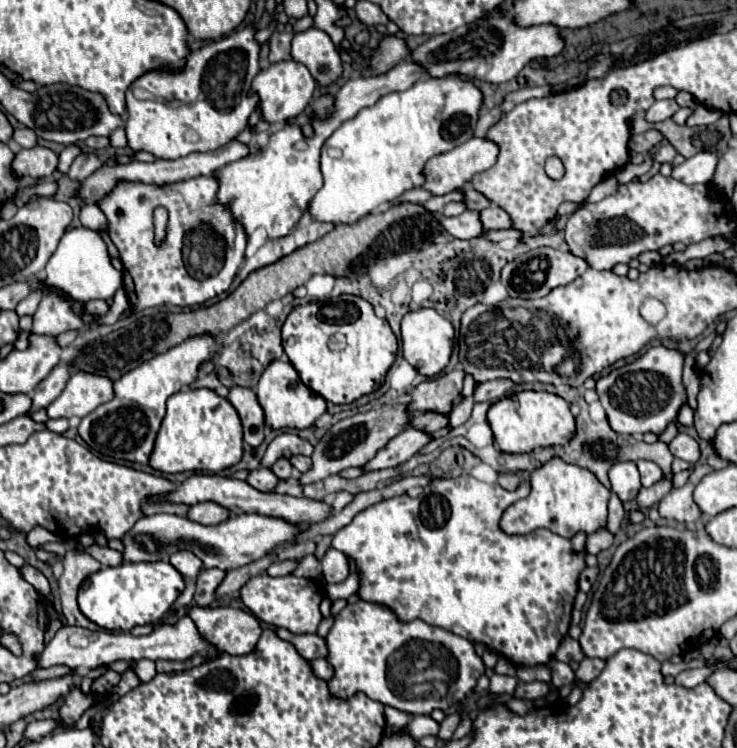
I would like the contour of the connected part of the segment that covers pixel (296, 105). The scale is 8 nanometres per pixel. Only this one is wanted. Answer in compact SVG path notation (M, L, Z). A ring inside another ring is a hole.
M281 61L269 65L265 71L259 71L259 75L253 81L253 93L257 93L261 101L263 119L269 123L283 123L289 117L299 115L305 105L311 101L315 91L315 79L311 77L309 69L297 61Z

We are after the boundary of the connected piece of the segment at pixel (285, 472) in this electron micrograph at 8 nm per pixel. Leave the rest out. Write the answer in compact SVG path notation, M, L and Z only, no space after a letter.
M279 459L277 463L273 463L271 471L279 477L279 479L287 479L291 475L291 463L287 459Z

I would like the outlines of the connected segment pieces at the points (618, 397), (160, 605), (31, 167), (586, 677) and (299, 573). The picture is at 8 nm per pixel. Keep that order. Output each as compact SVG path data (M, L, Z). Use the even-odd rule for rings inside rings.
M651 347L637 361L611 371L597 379L597 395L607 413L609 425L621 435L633 433L661 433L671 421L675 421L679 407L687 401L685 387L681 383L683 355L665 347Z
M121 563L119 567L103 567L85 579L79 591L79 607L81 613L101 629L131 631L135 625L155 623L167 615L183 589L183 577L171 563Z
M33 147L21 149L13 159L13 177L33 177L33 179L47 179L57 169L57 155L47 147Z
M583 659L579 663L579 669L575 671L575 681L577 683L591 683L597 679L597 675L603 671L605 661L603 659Z
M308 555L299 561L293 574L297 577L315 578L319 574L319 560L314 555Z

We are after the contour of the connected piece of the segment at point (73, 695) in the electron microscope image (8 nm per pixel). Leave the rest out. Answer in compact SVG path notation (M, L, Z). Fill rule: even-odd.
M73 689L69 695L65 695L65 701L61 705L61 719L65 721L65 725L73 725L93 703L93 693L91 695L83 695L81 689Z

